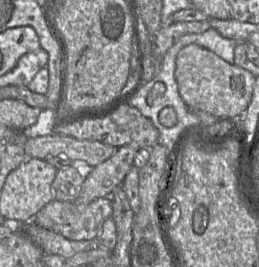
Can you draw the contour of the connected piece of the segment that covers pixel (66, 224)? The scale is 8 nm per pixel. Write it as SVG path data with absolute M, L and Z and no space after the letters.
M110 197L98 198L87 206L53 199L35 214L31 222L69 240L90 241L97 239L104 221L112 213Z

